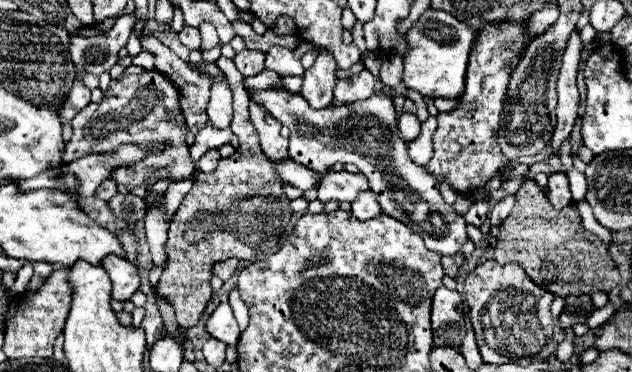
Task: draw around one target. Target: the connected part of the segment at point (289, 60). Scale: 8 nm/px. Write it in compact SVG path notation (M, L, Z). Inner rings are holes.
M303 41L299 47L294 50L286 50L282 46L272 46L268 52L266 52L266 68L268 70L274 70L276 74L280 76L302 76L306 70L302 68L300 64L300 56L316 48L318 53L322 48L315 46L310 42Z

